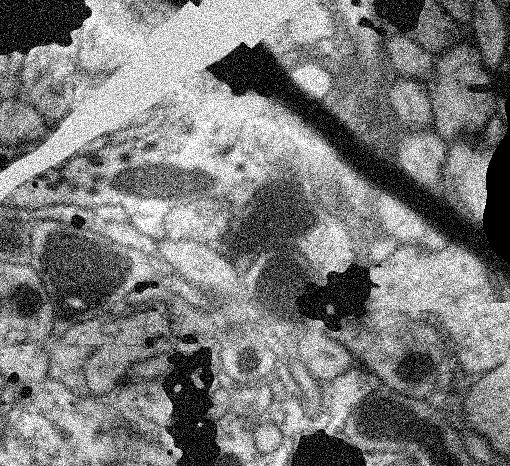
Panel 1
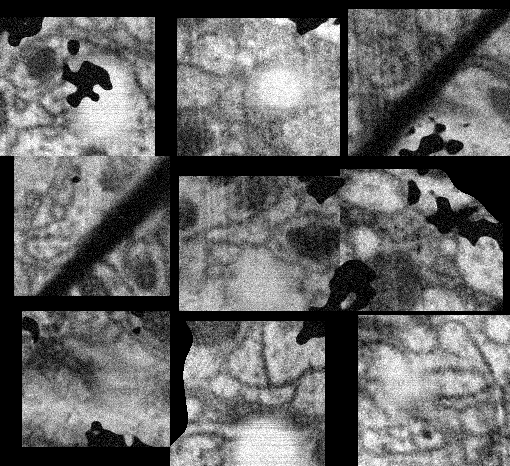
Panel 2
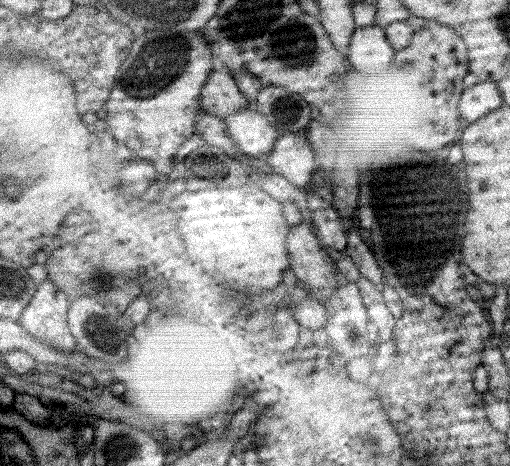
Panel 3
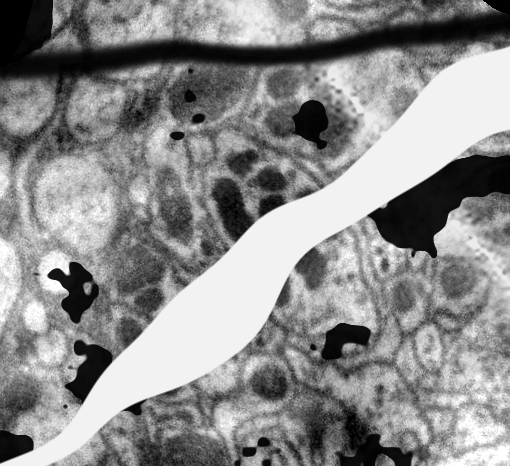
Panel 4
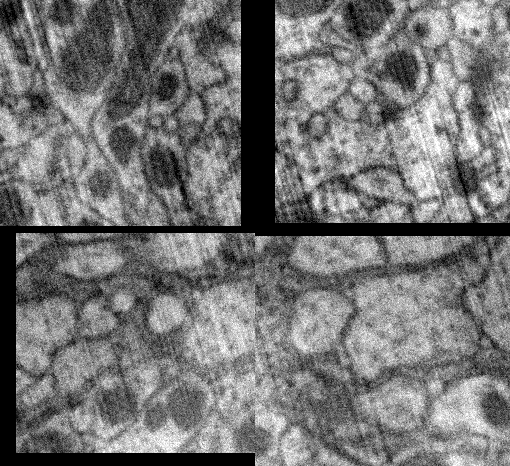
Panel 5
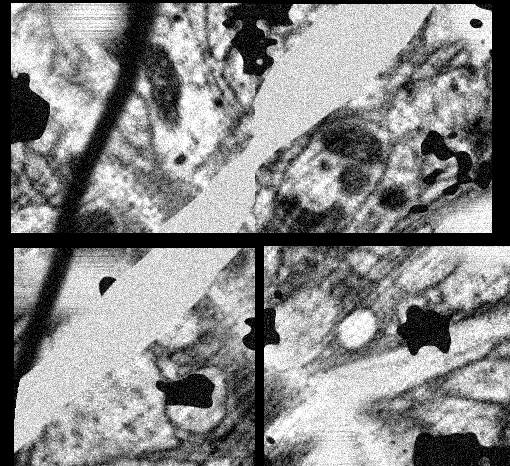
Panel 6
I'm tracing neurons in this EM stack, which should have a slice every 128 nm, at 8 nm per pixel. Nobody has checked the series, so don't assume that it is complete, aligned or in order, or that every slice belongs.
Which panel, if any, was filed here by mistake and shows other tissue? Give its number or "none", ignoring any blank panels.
3

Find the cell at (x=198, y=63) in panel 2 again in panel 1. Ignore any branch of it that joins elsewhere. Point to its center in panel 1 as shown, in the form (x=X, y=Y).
(x=308, y=23)

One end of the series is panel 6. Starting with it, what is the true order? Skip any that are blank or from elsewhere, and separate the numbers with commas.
6, 1, 2, 5, 4

